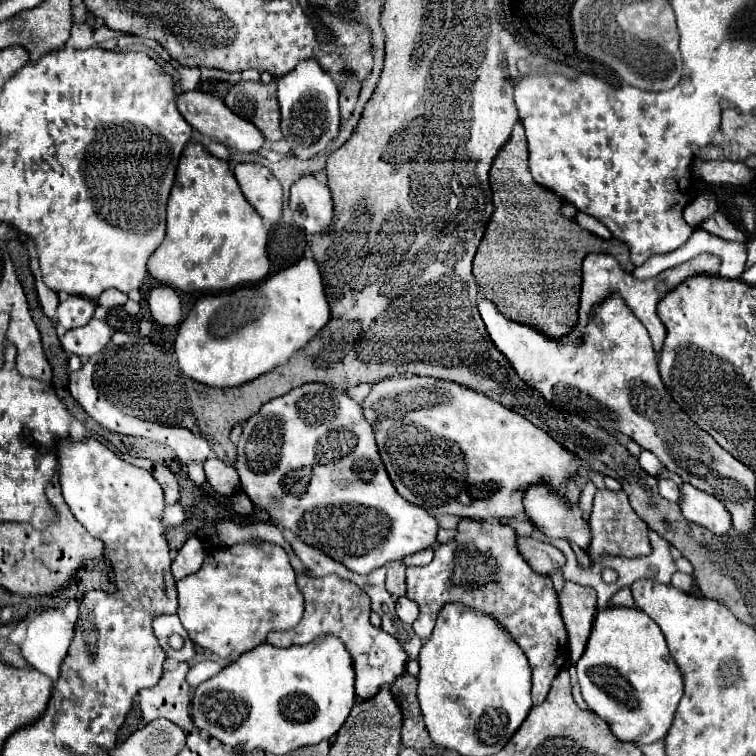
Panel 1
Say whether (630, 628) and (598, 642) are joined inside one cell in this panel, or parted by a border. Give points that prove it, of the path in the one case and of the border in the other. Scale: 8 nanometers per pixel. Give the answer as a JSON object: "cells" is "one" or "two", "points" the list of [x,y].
{"cells":"one","points":[[612,625]]}

